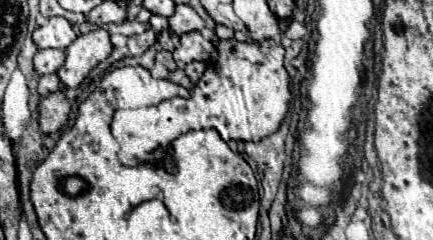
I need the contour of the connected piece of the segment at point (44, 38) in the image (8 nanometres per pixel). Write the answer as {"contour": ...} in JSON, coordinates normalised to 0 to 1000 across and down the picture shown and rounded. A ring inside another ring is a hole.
{"contour":[[[141,67],[113,75],[113,92],[104,108],[90,108],[76,133],[76,175],[90,200],[136,200],[136,208],[150,208],[173,158],[178,158],[178,142],[169,133],[164,100],[150,75],[141,75]]]}

